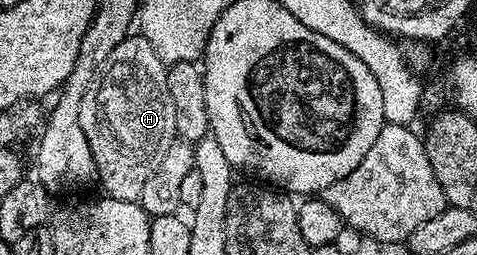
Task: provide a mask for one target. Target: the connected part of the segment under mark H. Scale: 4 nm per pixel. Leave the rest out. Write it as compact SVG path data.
M141 33L131 34L113 51L110 63L81 102L80 129L84 129L84 137L88 137L88 149L92 149L97 182L102 182L106 190L103 192L111 199L139 202L148 177L160 169L164 153L168 153L175 139L179 138L175 122L176 107L168 90L166 68L147 38Z

